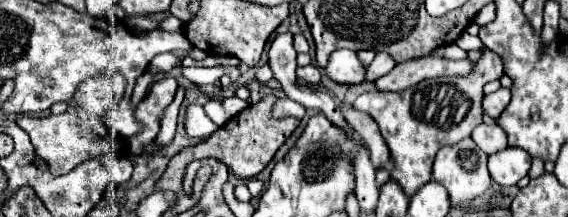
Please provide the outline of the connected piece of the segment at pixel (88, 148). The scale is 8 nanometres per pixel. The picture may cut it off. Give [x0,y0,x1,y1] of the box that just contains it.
[16,71,126,175]

